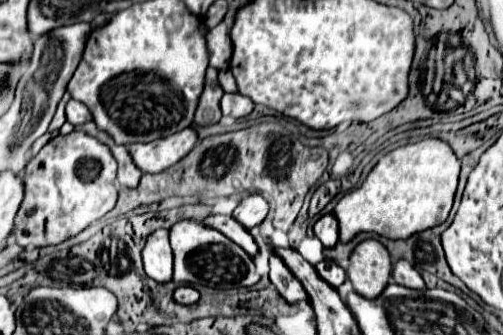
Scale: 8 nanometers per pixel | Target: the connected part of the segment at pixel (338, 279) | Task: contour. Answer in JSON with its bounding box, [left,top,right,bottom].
[316,259,346,287]

